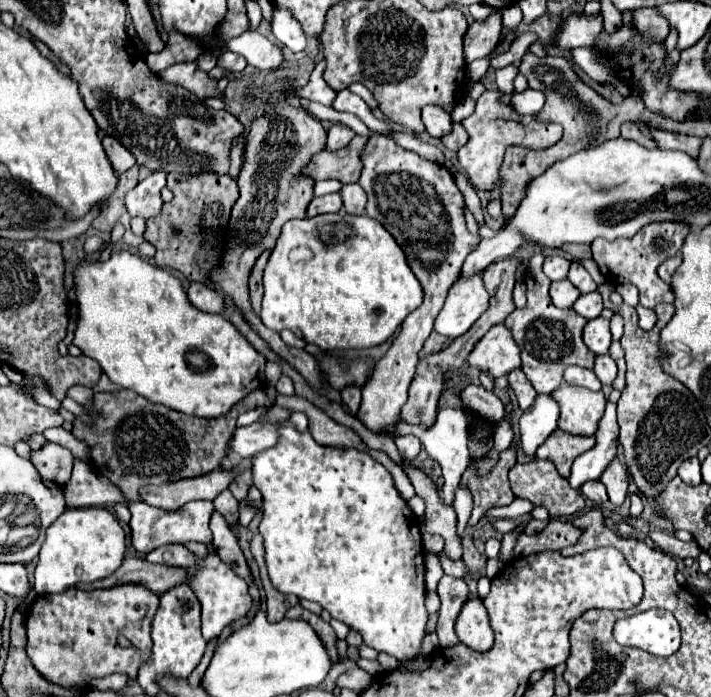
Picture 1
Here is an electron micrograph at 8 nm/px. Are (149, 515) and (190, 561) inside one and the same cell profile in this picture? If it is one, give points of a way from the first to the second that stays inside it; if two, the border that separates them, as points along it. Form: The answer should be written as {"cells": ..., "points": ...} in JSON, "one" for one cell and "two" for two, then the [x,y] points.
{"cells":"two","points":[[143,556],[147,555],[149,552],[152,552],[155,548],[160,548],[161,546],[167,544],[177,543],[185,545]]}

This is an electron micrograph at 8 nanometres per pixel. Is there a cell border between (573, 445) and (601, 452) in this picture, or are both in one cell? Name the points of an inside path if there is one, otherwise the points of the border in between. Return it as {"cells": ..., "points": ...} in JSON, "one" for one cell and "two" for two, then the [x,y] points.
{"cells":"two","points":[[568,479],[573,462],[577,459],[577,456],[593,448],[597,441],[596,435]]}

